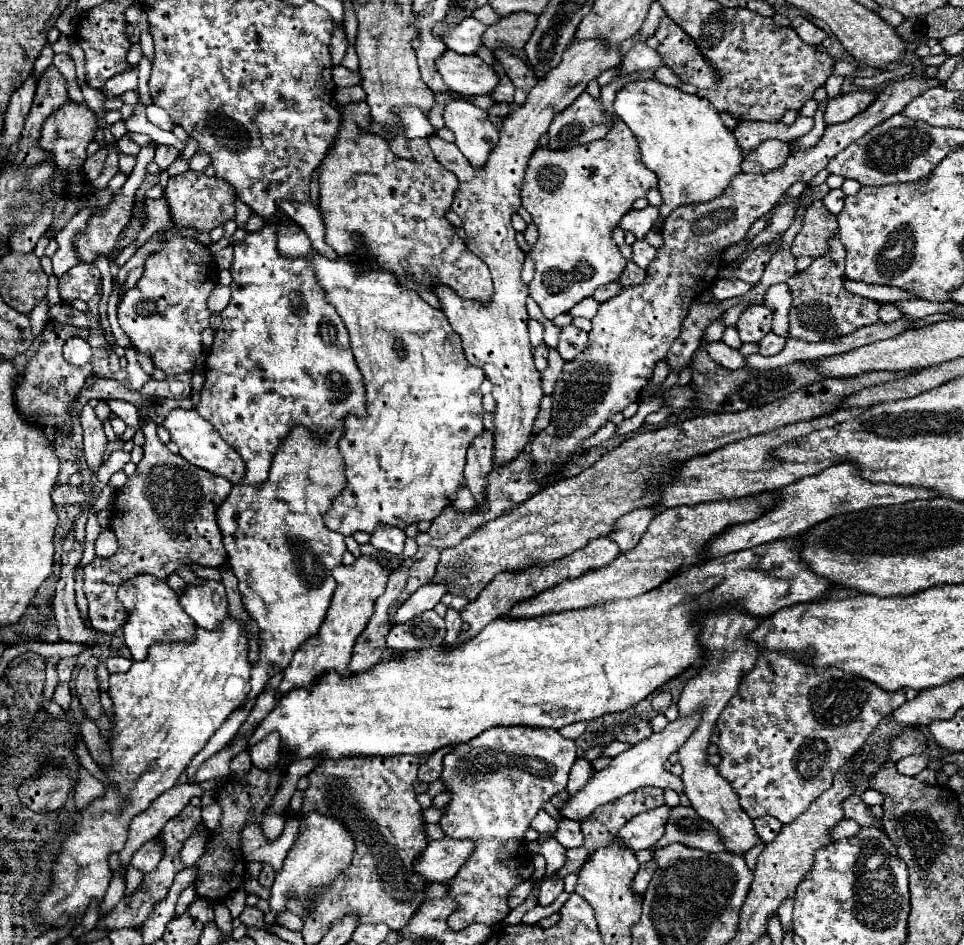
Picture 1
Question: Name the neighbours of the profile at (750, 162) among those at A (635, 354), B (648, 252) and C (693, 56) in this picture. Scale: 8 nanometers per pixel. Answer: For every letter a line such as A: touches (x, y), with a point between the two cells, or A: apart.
A: touches (768, 171)
B: apart
C: apart

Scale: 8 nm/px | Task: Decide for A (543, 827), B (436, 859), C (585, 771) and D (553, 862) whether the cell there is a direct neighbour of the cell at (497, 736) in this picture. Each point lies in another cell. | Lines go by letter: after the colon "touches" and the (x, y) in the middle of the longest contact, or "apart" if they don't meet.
A: touches (534, 817)
B: touches (470, 853)
C: touches (570, 771)
D: touches (526, 850)

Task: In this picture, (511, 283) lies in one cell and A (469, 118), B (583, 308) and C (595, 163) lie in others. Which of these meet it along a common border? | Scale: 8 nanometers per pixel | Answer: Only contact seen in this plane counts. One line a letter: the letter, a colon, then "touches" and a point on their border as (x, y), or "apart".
A: touches (488, 157)
B: apart
C: touches (523, 174)

